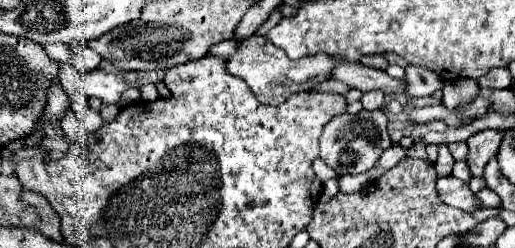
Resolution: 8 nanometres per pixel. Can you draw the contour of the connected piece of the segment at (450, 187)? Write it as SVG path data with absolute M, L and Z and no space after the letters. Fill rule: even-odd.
M445 176L437 180L437 194L447 206L455 206L461 210L475 210L475 194L469 190L469 184L455 178L455 176Z

